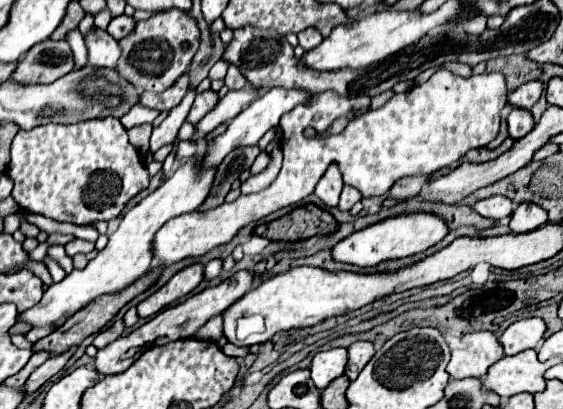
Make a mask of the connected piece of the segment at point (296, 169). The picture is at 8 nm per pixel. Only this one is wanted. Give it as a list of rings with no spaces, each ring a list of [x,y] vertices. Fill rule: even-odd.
[[[439,69],[437,73],[433,73],[423,85],[413,85],[409,91],[393,95],[383,107],[379,109],[369,109],[369,97],[365,95],[357,95],[357,97],[343,97],[337,95],[335,91],[325,91],[319,95],[313,95],[309,105],[299,105],[293,111],[289,111],[287,115],[283,115],[281,119],[281,129],[283,129],[283,139],[281,139],[281,149],[283,149],[283,167],[277,175],[277,179],[263,189],[261,193],[253,193],[253,195],[239,195],[233,203],[223,203],[215,209],[209,211],[193,211],[181,217],[171,219],[169,223],[165,223],[157,235],[155,235],[155,243],[153,243],[153,251],[155,251],[155,265],[167,267],[171,263],[177,263],[181,259],[187,257],[201,257],[205,253],[209,253],[211,249],[229,243],[245,225],[259,221],[263,217],[267,217],[269,213],[283,209],[287,205],[293,205],[295,201],[305,199],[307,195],[313,193],[315,185],[319,183],[319,179],[325,175],[327,167],[331,163],[335,163],[343,175],[343,183],[351,185],[355,189],[361,191],[363,197],[371,197],[371,195],[383,195],[391,189],[391,185],[403,177],[409,175],[427,175],[427,173],[435,173],[455,161],[459,161],[467,151],[471,149],[479,149],[479,147],[487,147],[499,131],[499,111],[505,107],[507,103],[507,87],[505,87],[505,77],[499,71],[493,73],[483,73],[483,75],[471,75],[471,77],[459,77],[447,69]],[[365,107],[367,111],[361,117],[355,117],[343,133],[333,135],[329,133],[331,123],[341,117],[347,115],[351,109],[359,109]]]

